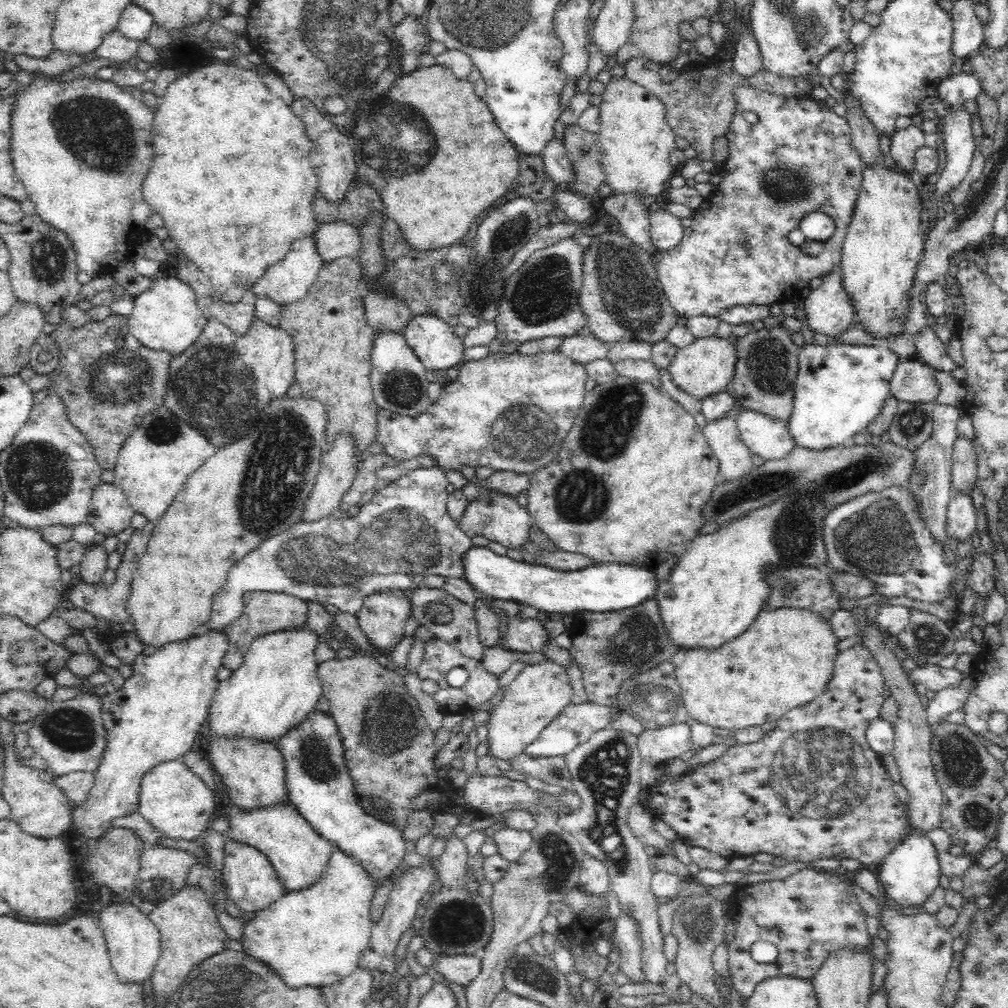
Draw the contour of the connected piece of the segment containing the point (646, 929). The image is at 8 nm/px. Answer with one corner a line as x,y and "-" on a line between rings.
606,727
592,734
564,757
572,773
573,788
582,797
583,806
577,812
562,816
557,821
558,827
574,836
588,856
603,862
621,912
631,912
631,920
639,925
642,970
646,973
646,980
662,982
669,962
664,954
666,935
660,927
659,903
651,888
654,873
645,846
632,836
630,828
624,823
628,808
636,803
635,797
642,790
635,736

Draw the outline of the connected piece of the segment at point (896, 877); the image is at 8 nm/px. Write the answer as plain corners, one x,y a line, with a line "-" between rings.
922,833
908,836
898,848
893,849
882,862
878,878
880,885
885,891
885,896
892,900
897,906
908,908
909,906
923,906
932,896
934,890
939,885
941,876
934,847
930,844
927,835

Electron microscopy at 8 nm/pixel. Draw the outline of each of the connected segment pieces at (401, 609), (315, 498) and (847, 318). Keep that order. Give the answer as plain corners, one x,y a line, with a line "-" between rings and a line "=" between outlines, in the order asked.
386,590
386,592
374,592
364,600
362,609
356,613
357,621
367,641
374,647
376,652
386,656
405,638
404,625
411,614
411,605
408,598
401,590
=
342,432
336,436
336,440
332,444
332,448
324,451
321,456
321,466
318,475
315,478
314,486
308,494
303,504
303,514
301,522
309,522
322,520
330,517
338,510
338,502
342,500
344,492
350,488
352,480
359,472
360,464
363,459
358,457
355,452
355,440
350,433
=
841,269
832,270
824,276
824,282
816,289
806,295
803,300
805,310
805,321
808,323
808,330
814,335
828,337
828,340
842,337
855,322
855,309
851,304
851,297
844,292
842,280
840,280

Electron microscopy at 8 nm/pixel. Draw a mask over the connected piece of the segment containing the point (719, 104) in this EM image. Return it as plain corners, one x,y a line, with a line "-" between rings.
632,57
624,63
625,78
634,84
640,85
648,92
652,93
662,102
665,108
665,120
668,127
674,131
678,137
684,138
688,144
693,144
697,151
697,157
706,161
712,159
712,144
718,136
726,135
731,128
732,117
736,112
736,98
734,98
733,89
741,85
751,85
752,88
763,89
764,92
778,93
780,96
796,96
796,94
805,94
812,89
806,87
804,81
807,76
782,77
776,76
766,69
760,69
760,72
754,76
738,76
733,70
732,74
718,74
714,66
704,68
704,70
690,70
684,72
674,80
674,82
665,82
659,77
660,64
656,64
647,59
647,57

